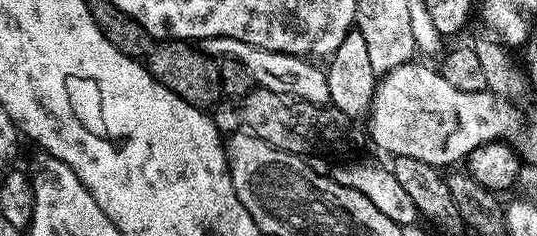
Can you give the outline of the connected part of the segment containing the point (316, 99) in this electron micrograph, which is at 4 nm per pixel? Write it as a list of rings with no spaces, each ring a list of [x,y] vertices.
[[[227,36],[218,38],[202,38],[199,42],[202,54],[214,60],[228,60],[243,64],[260,89],[282,94],[285,98],[298,102],[310,102],[316,106],[329,106],[329,80],[324,69],[308,58],[300,58],[294,54],[284,54],[274,50],[264,50],[258,46],[247,44],[243,40],[235,40]]]

